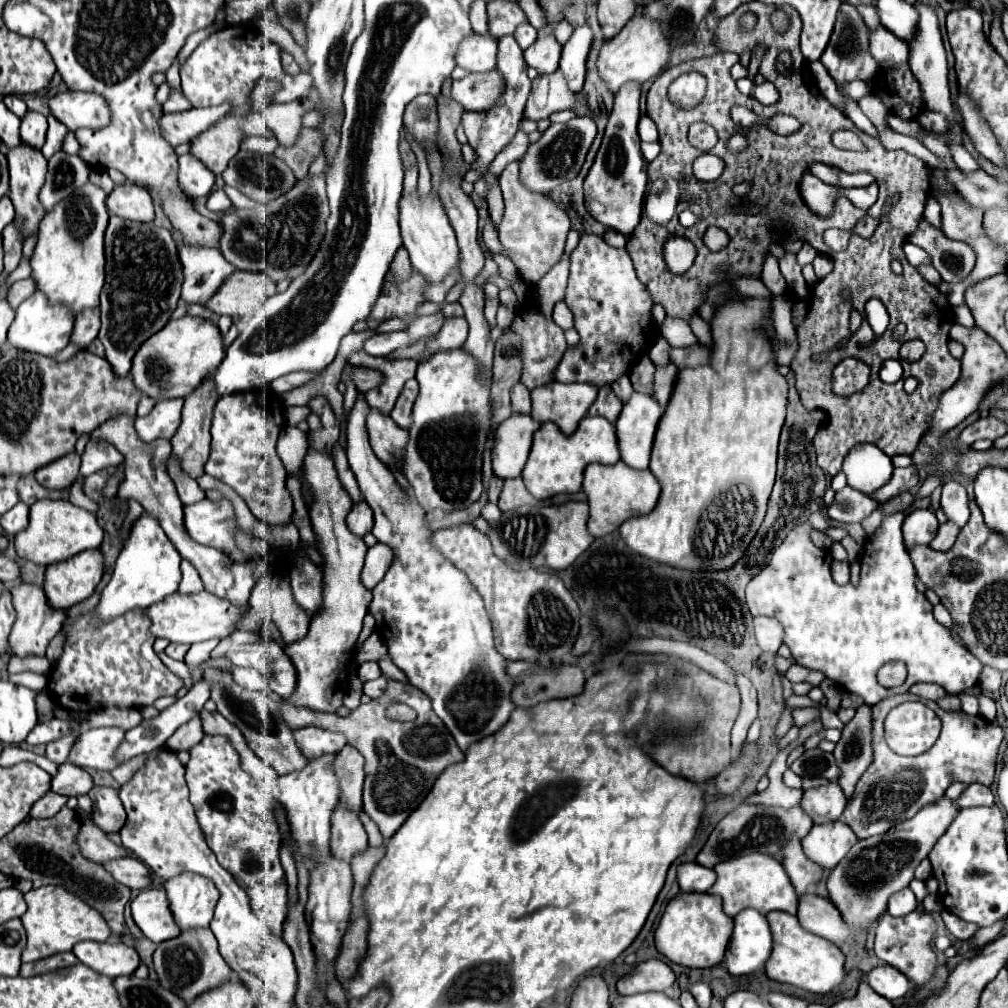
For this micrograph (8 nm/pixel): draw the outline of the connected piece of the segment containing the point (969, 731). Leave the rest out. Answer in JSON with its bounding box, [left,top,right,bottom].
[844,697,1004,839]

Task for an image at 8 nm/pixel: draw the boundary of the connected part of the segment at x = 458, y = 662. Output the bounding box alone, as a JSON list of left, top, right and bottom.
[348,395,514,751]

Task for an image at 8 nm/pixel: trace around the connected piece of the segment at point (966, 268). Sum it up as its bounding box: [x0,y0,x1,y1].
[910,221,976,283]

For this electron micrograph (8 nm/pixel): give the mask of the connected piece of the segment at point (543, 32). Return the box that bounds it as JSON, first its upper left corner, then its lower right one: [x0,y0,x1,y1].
[524,25,562,75]

